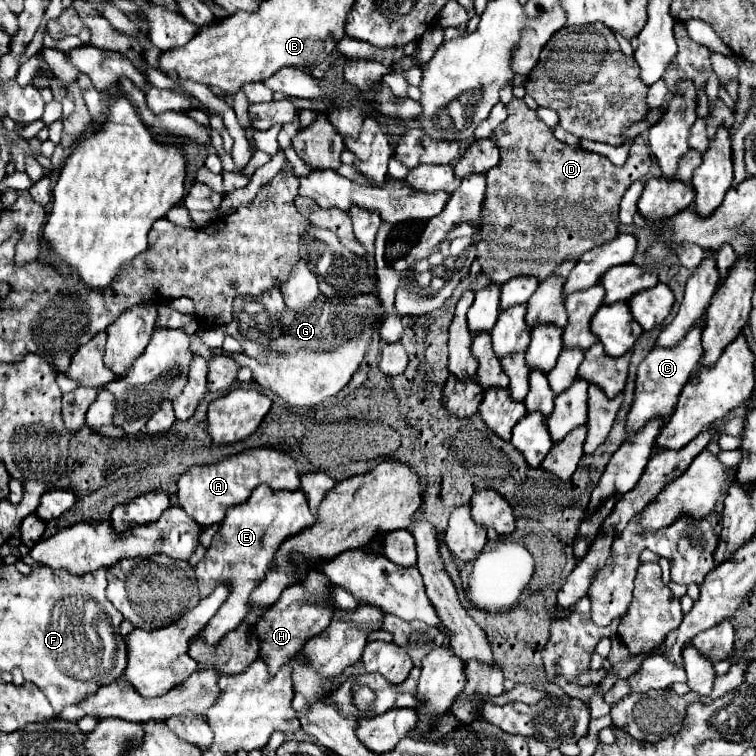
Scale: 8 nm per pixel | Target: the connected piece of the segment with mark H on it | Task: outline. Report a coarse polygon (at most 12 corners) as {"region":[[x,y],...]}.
{"region":[[311,571],[255,627],[277,673],[331,623],[333,583]]}

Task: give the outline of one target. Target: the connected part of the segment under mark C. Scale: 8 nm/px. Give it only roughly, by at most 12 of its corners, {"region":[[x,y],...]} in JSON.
{"region":[[701,317],[675,347],[655,347],[637,369],[627,415],[633,435],[671,415],[703,357]]}

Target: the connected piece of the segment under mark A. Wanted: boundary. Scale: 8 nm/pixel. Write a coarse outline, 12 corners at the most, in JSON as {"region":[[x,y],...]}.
{"region":[[255,447],[195,465],[177,499],[199,525],[223,521],[261,483],[299,489],[295,461]]}

